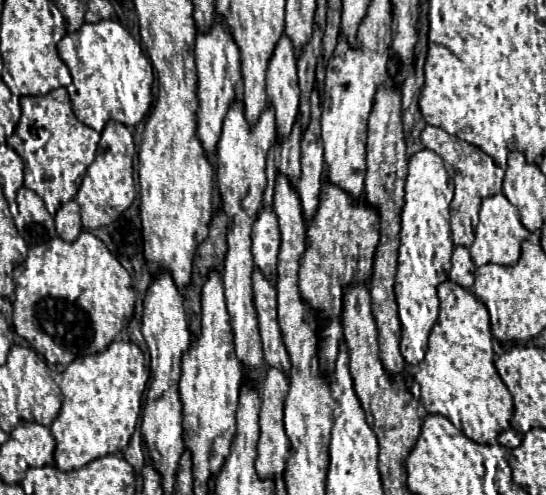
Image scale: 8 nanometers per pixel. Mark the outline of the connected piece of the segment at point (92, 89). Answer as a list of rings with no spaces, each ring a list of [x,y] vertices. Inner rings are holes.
[[[98,21],[98,23],[84,23],[76,33],[68,33],[58,43],[58,53],[62,61],[68,65],[72,73],[72,109],[74,115],[88,127],[102,131],[106,121],[114,119],[124,123],[126,127],[138,125],[152,107],[152,83],[154,83],[154,69],[150,59],[142,53],[142,47],[136,39],[118,23],[118,21]]]

